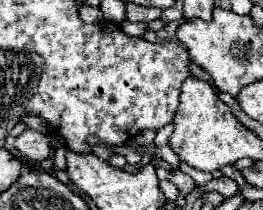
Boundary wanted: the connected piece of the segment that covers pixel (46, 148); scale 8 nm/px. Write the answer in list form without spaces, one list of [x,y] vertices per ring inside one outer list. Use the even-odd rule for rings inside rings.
[[[26,129],[20,137],[16,137],[16,149],[20,151],[22,157],[30,161],[44,161],[52,153],[48,135],[36,129]]]

